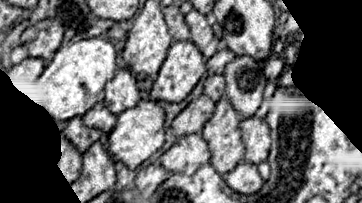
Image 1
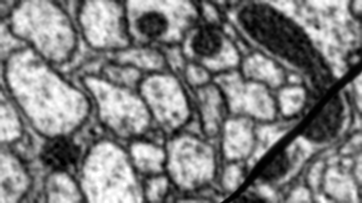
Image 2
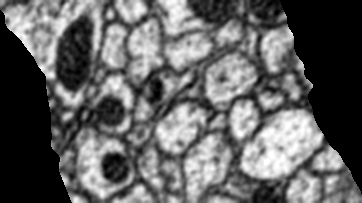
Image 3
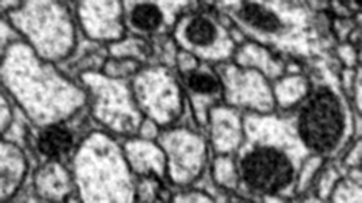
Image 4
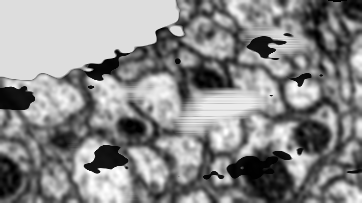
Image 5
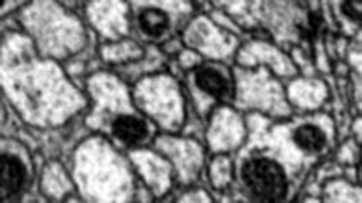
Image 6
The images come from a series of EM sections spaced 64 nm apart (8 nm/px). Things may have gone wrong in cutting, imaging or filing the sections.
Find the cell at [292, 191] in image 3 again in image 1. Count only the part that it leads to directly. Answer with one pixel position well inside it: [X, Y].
[43, 40]

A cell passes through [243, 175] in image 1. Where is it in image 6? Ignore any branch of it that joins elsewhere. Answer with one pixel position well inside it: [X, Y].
[307, 94]

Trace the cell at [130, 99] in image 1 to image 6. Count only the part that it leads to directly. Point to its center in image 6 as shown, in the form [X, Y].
[156, 172]

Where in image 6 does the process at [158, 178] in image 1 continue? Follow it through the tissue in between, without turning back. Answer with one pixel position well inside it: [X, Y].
[220, 172]

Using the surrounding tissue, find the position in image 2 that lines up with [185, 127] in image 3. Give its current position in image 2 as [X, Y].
[165, 107]

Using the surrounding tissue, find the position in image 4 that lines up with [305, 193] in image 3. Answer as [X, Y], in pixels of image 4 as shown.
[50, 182]

